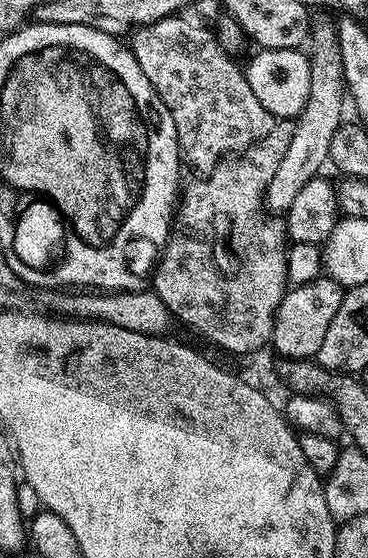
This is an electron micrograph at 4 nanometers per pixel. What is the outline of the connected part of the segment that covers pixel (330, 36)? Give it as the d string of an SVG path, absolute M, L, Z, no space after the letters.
M330 20L320 21L311 26L310 45L312 41L312 51L307 54L310 67L310 93L309 99L306 100L305 109L301 111L299 117L295 118L294 128L290 147L286 149L286 155L278 163L278 171L274 179L270 179L268 192L266 194L266 209L272 215L287 214L290 203L294 203L298 191L310 183L312 177L321 172L323 165L329 164L328 152L330 151L330 139L340 130L344 117L344 105L346 109L346 90L344 87L344 76L342 75L342 55L338 51L338 35L336 34L335 24Z

